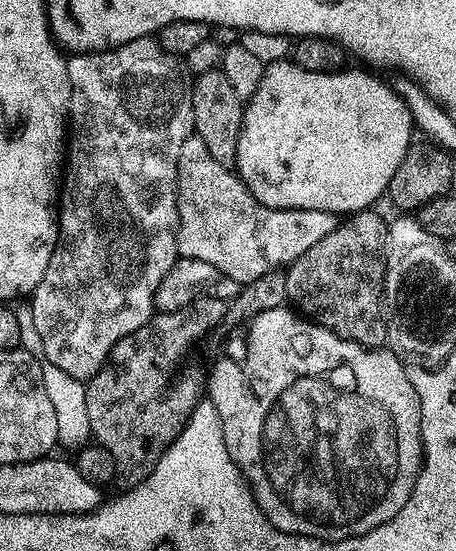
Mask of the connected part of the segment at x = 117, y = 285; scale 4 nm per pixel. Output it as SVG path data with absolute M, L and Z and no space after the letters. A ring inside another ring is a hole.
M153 37L136 39L118 47L110 47L108 51L94 51L88 55L70 54L67 59L67 73L69 74L73 92L69 98L71 106L69 108L68 122L71 126L67 131L67 162L63 167L63 190L59 195L59 242L55 253L51 257L51 261L47 265L47 273L43 273L43 281L39 281L39 285L33 290L31 306L35 313L35 329L39 332L41 355L44 362L51 365L59 365L59 369L63 369L63 373L71 373L71 377L87 381L105 364L105 358L109 356L109 351L114 345L119 341L123 341L123 337L127 337L127 333L135 333L135 329L139 329L148 319L153 318L155 314L153 298L159 289L159 281L163 281L163 277L167 277L167 273L171 273L171 265L175 265L179 258L177 253L177 162L179 161L179 149L183 149L183 141L187 141L195 134L193 129L193 85L182 60L176 55L169 55L166 51L162 51L160 42Z

